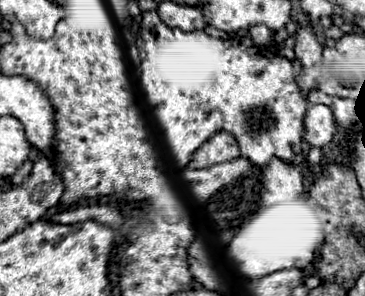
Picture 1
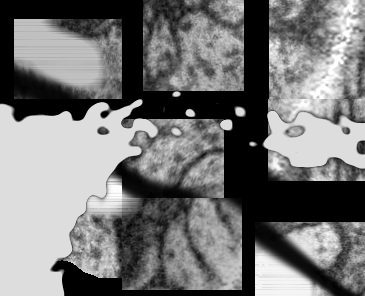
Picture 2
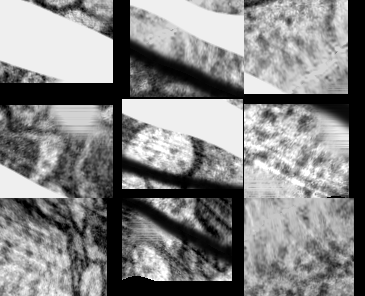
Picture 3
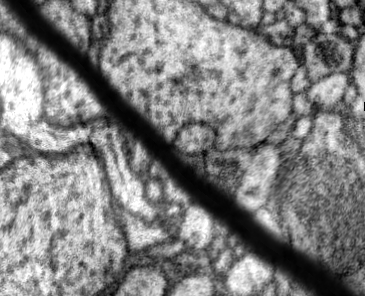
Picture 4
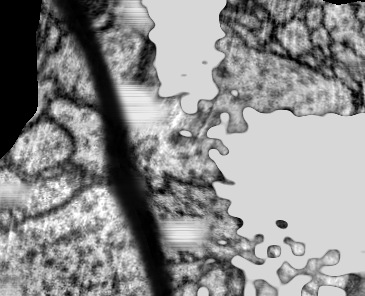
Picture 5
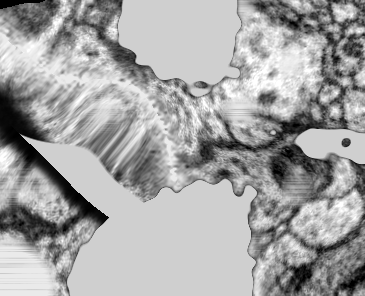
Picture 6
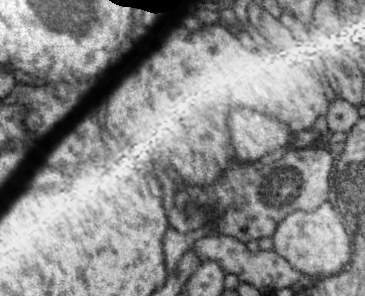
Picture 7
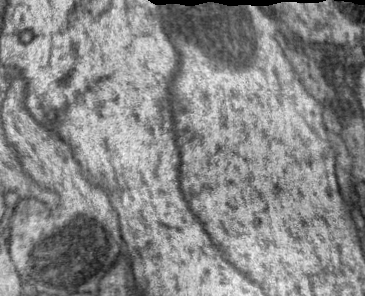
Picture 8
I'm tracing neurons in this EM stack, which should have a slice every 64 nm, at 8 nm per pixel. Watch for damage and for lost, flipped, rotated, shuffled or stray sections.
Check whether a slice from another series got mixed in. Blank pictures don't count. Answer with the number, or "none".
8

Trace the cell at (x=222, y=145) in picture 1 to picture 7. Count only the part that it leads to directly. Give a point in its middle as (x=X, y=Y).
(x=254, y=133)

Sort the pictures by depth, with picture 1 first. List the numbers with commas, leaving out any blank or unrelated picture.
1, 2, 3, 4, 5, 6, 7

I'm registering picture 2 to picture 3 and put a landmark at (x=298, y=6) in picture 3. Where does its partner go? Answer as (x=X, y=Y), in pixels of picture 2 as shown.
(x=112, y=50)

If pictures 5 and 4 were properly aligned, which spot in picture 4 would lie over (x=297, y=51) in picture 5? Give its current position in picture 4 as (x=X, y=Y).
(x=251, y=20)

